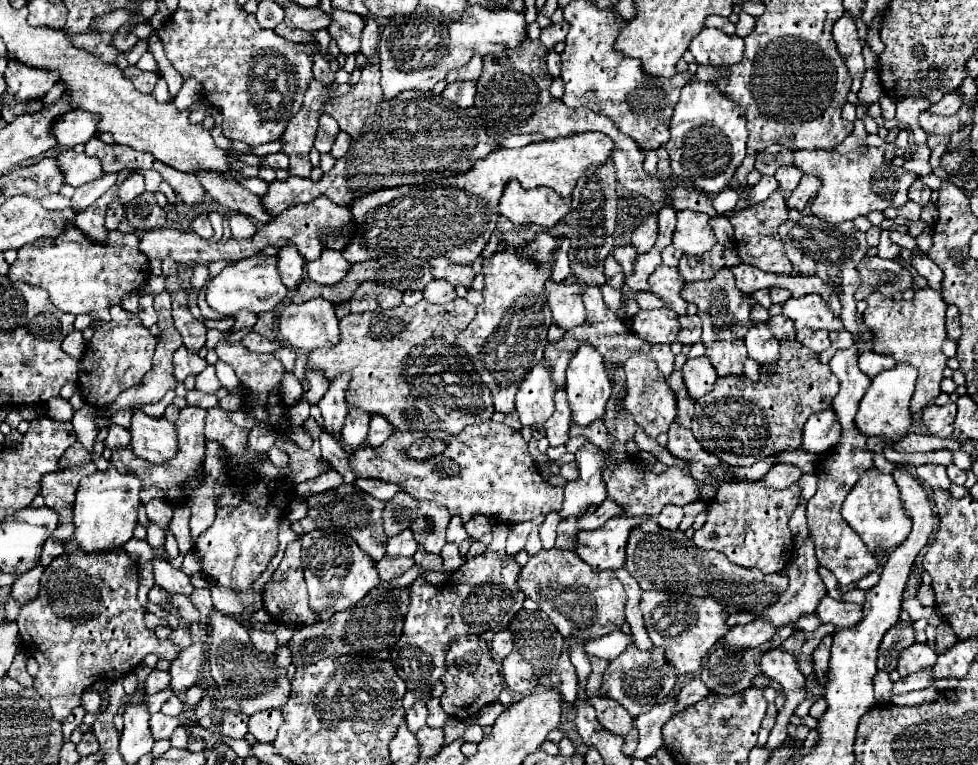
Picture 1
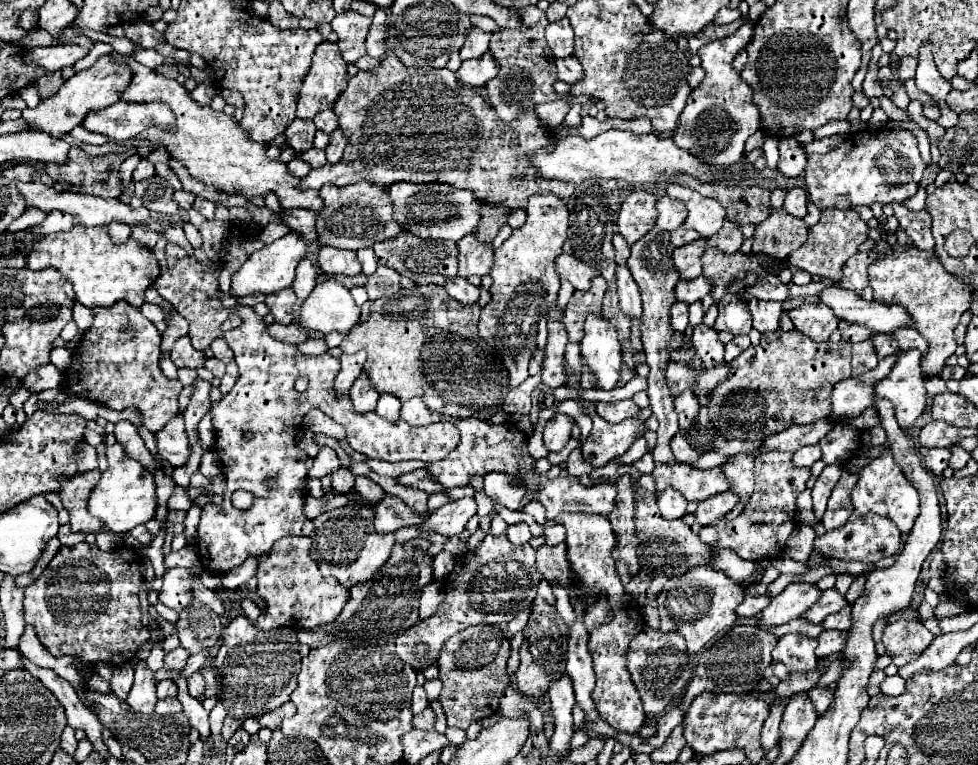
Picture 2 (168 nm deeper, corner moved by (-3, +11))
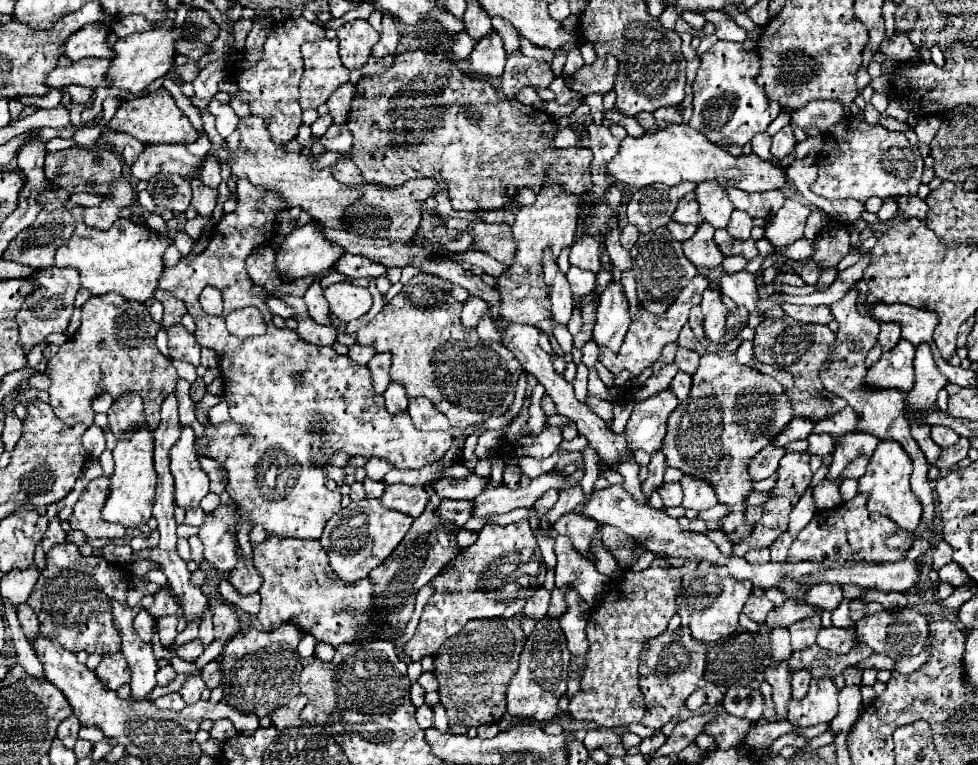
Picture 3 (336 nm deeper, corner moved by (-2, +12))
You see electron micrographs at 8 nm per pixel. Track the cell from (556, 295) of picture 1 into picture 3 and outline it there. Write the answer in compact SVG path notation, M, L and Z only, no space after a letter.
M585 238L581 242L575 242L571 246L571 254L569 254L569 264L583 268L583 270L591 270L591 272L599 272L601 264L599 264L599 250L601 250L601 242L597 238Z

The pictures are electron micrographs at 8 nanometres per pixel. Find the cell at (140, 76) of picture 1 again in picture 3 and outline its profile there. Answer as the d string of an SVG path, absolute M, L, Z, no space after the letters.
M189 60L183 66L177 66L175 68L175 74L179 74L181 80L193 80L199 74L199 66L197 66L195 60Z

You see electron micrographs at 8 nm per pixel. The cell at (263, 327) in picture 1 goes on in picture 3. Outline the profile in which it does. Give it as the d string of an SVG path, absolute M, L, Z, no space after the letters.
M263 244L263 246L255 248L249 254L249 258L247 258L249 276L253 278L253 282L257 286L267 288L267 292L271 292L271 296L275 296L275 298L303 296L305 288L313 282L313 278L301 278L301 280L293 280L293 282L283 282L281 278L277 278L275 270L277 268L275 268L271 244Z

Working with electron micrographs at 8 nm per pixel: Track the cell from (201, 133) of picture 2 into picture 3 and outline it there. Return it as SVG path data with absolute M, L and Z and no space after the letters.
M247 116L241 118L237 124L237 130L241 134L241 142L237 146L235 152L231 152L231 148L227 146L217 146L213 144L207 158L215 158L221 166L229 166L231 174L237 178L247 178L253 186L261 186L267 192L273 192L277 196L281 196L281 200L287 200L287 204L293 206L301 206L307 214L311 214L315 220L319 220L321 224L329 226L329 228L339 228L343 226L345 220L345 206L355 202L361 192L347 188L345 184L337 182L331 174L331 168L323 168L323 170L313 170L309 166L311 156L301 156L301 154L289 154L283 150L281 144L275 144L267 132L267 128L263 126L265 122L261 120L261 116Z

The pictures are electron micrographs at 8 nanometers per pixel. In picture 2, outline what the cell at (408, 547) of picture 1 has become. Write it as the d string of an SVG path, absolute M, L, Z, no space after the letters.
M476 499L446 503L444 507L434 511L434 517L430 517L430 525L422 525L422 531L436 531L448 537L460 535L466 529L470 517L476 515L476 511L478 511Z

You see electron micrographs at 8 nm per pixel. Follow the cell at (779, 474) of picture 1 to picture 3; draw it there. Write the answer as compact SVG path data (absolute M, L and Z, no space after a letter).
M811 434L811 436L807 438L807 442L809 442L807 454L811 454L811 456L821 456L821 458L825 458L825 456L833 454L833 450L835 450L835 446L833 446L833 436L829 436L829 434Z

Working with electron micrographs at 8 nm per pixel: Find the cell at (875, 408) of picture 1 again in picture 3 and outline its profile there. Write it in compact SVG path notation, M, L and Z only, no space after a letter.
M927 344L917 346L915 352L915 384L909 392L903 392L907 412L921 412L929 408L937 392L947 384L947 378L937 370L935 360Z

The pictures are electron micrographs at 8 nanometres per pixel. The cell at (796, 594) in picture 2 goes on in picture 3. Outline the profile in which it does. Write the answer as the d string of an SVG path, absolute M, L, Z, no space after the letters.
M815 584L805 592L803 598L797 598L797 602L815 604L829 612L833 612L841 600L843 600L843 592L841 592L841 586L837 584Z

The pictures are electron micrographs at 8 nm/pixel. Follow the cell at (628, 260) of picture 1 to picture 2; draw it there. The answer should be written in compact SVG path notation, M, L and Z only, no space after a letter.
M632 191L622 203L616 225L618 225L620 235L624 235L624 239L630 245L656 225L656 219L658 219L656 201L658 199L660 195L652 191Z

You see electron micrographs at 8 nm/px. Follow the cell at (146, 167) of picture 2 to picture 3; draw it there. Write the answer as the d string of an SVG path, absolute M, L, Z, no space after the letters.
M155 144L137 158L137 162L131 166L131 174L133 174L133 178L149 180L157 172L175 170L181 176L193 178L193 168L199 162L201 162L201 158L189 154L179 144Z

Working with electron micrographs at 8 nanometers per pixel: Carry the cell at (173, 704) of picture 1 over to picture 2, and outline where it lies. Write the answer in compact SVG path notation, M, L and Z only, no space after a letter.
M164 679L164 681L160 681L160 683L158 683L158 699L164 699L164 697L174 697L176 693L178 693L178 689L176 689L174 681Z

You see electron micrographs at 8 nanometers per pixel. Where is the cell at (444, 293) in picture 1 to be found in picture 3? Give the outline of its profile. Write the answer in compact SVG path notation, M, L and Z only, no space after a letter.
M469 296L463 302L463 324L467 328L475 328L485 310L487 310L487 302L485 300L481 300L477 296Z

